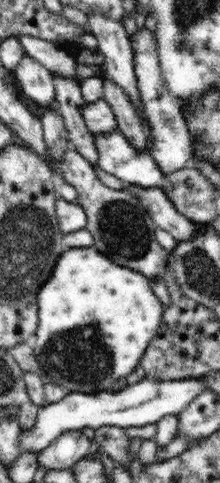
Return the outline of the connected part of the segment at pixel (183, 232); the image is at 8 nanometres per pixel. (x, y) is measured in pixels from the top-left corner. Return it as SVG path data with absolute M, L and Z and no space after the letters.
M127 184L124 189L142 203L154 224L166 230L177 242L190 242L199 235L201 227L180 215L160 187L145 188Z

